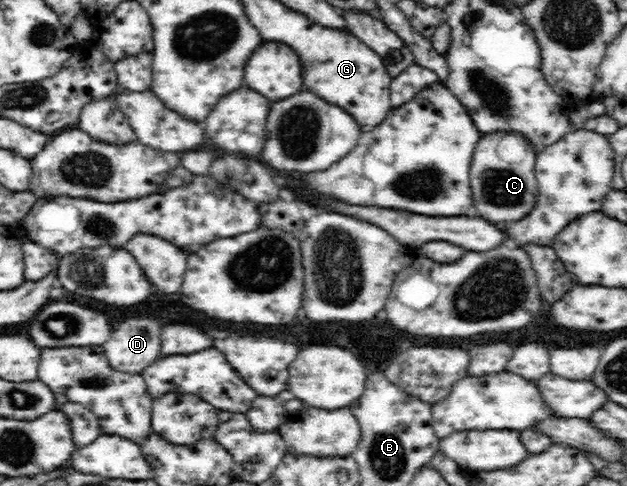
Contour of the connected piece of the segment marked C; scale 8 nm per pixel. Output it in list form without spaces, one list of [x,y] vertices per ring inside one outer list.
[[[489,133],[477,143],[469,169],[471,190],[474,189],[474,207],[492,223],[520,221],[531,212],[538,195],[535,175],[537,152],[528,138],[517,133]]]

